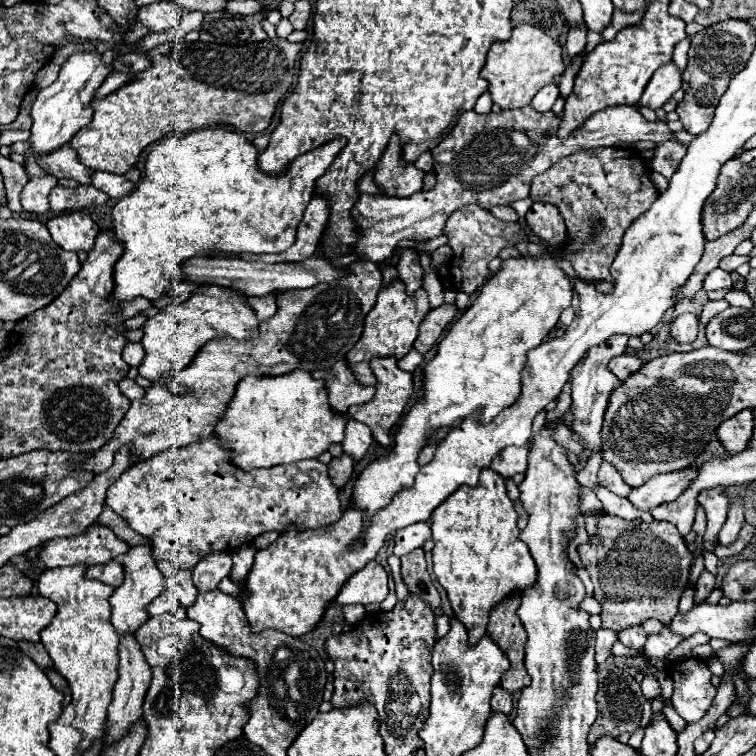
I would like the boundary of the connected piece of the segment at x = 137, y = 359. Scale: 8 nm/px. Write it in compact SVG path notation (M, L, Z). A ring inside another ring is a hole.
M128 343L128 345L124 347L122 357L124 357L124 361L126 361L128 365L138 367L138 365L142 363L142 359L144 359L144 349L142 349L140 343Z

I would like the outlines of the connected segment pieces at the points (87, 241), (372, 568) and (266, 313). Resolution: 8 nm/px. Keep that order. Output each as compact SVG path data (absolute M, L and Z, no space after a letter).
M84 211L54 215L48 219L46 227L52 239L66 251L90 251L96 235L100 233L98 225Z
M370 561L362 571L354 573L342 587L336 603L340 605L370 605L382 603L388 595L388 575L376 561Z
M268 293L262 297L252 297L252 295L244 295L244 299L248 301L248 305L254 309L256 319L258 321L268 321L274 313L276 313L276 295L278 293Z

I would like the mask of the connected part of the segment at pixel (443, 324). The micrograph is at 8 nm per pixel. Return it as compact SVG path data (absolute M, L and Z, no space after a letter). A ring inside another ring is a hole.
M430 311L428 315L426 315L426 319L422 321L422 325L420 325L420 335L418 335L418 339L414 341L414 349L420 353L420 355L426 355L436 343L438 343L438 339L442 337L442 333L444 333L444 329L448 327L448 323L450 321L440 321L440 311Z

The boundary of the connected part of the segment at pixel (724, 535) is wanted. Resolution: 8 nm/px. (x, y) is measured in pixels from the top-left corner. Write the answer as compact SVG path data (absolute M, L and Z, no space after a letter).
M738 495L732 499L732 505L728 509L728 519L720 531L720 545L734 543L742 525L744 525L744 497Z

